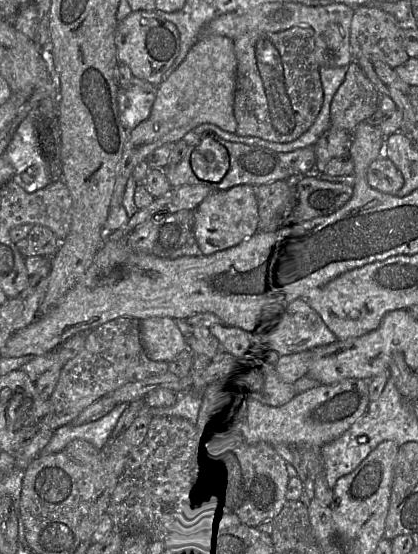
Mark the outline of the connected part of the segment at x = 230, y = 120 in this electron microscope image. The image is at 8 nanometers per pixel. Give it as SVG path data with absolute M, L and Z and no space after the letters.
M209 35L198 40L181 65L167 74L157 86L156 99L150 116L128 134L122 157L116 167L116 179L110 207L120 206L129 177L135 166L158 147L183 139L200 124L210 123L224 131L235 133L234 116L237 60L233 40L221 35Z

